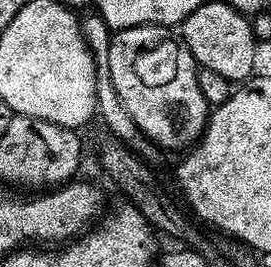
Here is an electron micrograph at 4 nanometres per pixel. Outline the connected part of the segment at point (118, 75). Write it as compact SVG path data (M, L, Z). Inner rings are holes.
M132 26L116 31L110 44L111 80L114 81L115 92L118 93L123 108L131 114L138 129L150 142L161 148L185 145L188 147L204 134L211 107L207 100L203 100L203 92L199 92L199 67L191 52L176 37L173 39L169 34L172 33L163 26Z

